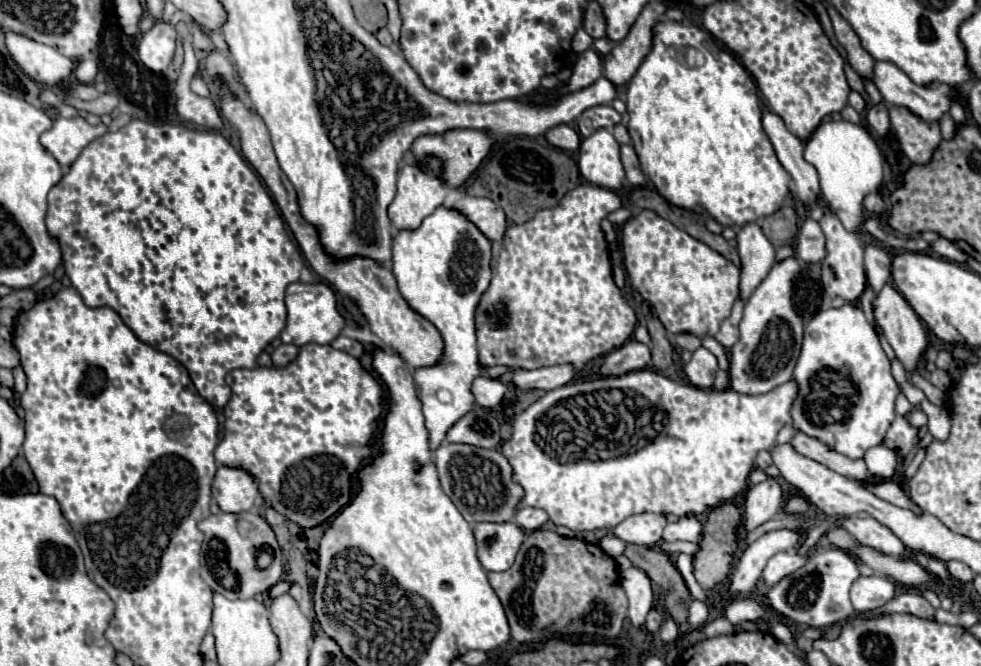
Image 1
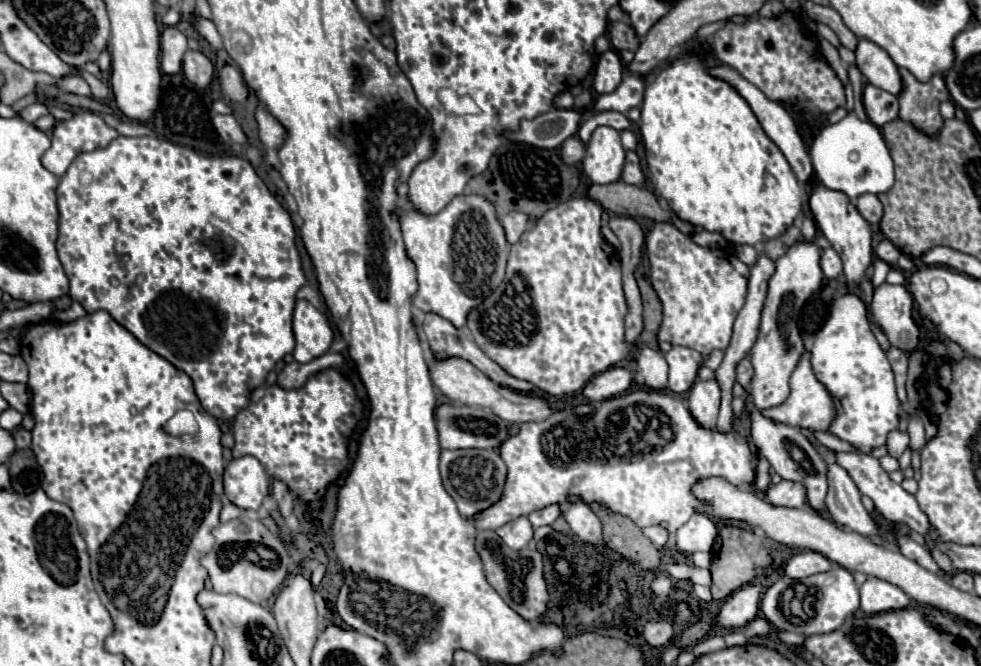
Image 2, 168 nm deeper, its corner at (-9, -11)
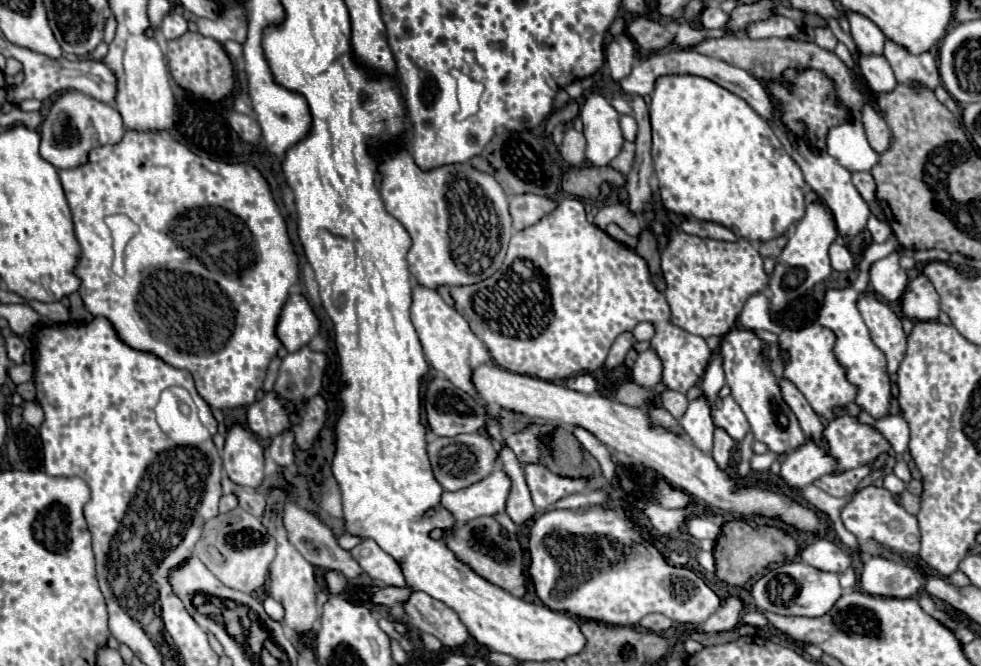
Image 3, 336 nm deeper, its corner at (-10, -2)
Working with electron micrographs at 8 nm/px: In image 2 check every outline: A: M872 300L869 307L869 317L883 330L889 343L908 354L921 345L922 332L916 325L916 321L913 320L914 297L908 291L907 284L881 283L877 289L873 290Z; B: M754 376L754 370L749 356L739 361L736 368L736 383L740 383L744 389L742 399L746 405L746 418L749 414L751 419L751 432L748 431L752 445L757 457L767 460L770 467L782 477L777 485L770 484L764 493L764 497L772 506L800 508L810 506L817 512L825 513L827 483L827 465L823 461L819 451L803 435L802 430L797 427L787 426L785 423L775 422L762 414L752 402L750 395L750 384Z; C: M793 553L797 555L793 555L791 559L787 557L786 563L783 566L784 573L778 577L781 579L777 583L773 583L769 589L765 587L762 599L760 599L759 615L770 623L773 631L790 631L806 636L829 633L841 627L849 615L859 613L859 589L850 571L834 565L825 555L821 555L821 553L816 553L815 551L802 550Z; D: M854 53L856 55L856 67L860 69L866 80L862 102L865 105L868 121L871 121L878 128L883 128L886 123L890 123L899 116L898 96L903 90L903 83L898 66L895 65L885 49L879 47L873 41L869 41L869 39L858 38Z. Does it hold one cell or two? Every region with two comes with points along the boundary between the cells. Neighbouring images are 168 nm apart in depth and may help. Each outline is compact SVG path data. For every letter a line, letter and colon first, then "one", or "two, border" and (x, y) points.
A: one
B: two, border (783, 480), (800, 482), (806, 493), (808, 505)
C: two, border (834, 566), (826, 571), (816, 572), (802, 578), (795, 579), (783, 575)
D: two, border (866, 82), (868, 81), (897, 96)

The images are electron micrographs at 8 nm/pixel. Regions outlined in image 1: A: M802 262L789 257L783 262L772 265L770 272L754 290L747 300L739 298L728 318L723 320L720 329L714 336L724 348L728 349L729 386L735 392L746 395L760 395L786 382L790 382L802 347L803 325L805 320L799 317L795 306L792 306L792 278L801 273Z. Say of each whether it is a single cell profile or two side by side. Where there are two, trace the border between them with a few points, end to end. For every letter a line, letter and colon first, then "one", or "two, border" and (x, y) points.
A: two, border (747, 300), (738, 324), (738, 338), (728, 350)

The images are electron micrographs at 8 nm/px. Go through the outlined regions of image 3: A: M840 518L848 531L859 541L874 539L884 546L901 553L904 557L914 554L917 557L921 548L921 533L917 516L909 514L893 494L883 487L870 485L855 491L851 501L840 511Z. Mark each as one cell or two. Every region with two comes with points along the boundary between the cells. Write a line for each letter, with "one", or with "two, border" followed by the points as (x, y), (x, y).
A: one

